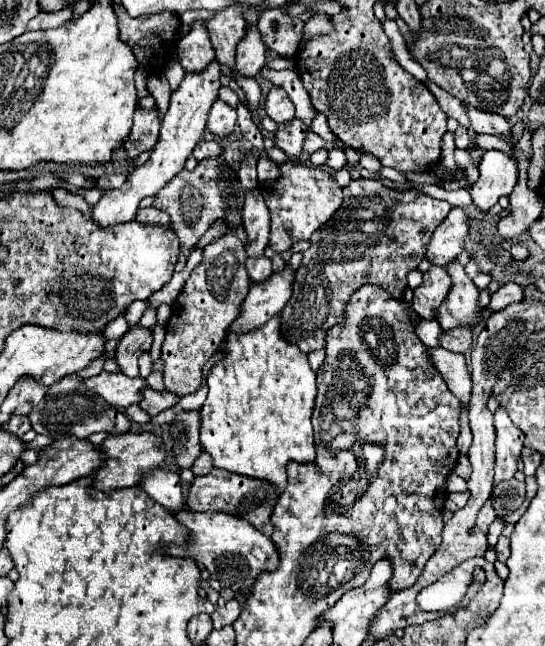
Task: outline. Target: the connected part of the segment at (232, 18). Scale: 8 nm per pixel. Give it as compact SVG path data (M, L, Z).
M235 5L235 7L227 7L227 11L219 11L215 17L205 21L205 27L215 47L217 61L221 65L233 67L237 43L245 35L245 21L241 17L241 7Z

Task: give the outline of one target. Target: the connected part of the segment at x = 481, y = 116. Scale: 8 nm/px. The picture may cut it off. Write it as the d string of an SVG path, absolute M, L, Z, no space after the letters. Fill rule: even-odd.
M467 109L467 115L471 119L471 127L475 129L475 133L495 135L495 137L499 137L503 141L511 139L511 127L509 127L505 117L485 113L485 111L479 111L479 109Z

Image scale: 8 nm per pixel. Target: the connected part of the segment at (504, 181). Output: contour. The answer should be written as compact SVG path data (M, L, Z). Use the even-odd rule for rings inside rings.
M487 151L479 165L481 177L469 189L479 213L487 213L503 195L511 195L517 185L517 163L503 151Z

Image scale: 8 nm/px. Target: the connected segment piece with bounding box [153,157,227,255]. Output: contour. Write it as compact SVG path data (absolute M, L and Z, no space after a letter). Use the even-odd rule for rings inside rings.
M223 157L203 159L193 171L183 169L179 175L175 175L175 179L171 179L171 183L167 183L167 187L163 187L163 191L155 195L153 207L169 213L171 229L177 233L183 255L189 255L191 247L199 243L201 235L217 219L227 215L227 201L223 201L219 187L215 187L215 183L219 183L219 167L215 167L215 163L223 163L223 161L225 161Z

